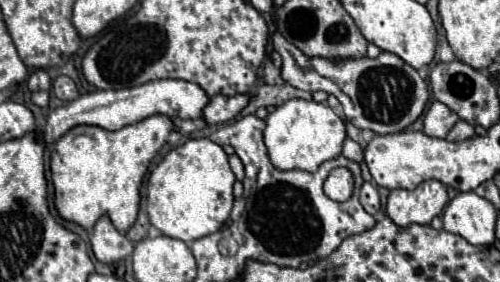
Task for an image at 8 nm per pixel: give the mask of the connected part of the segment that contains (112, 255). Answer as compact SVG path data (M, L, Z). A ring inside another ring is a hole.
M103 216L91 230L91 250L95 258L103 264L113 264L123 260L133 252L133 244L123 236L107 216Z

